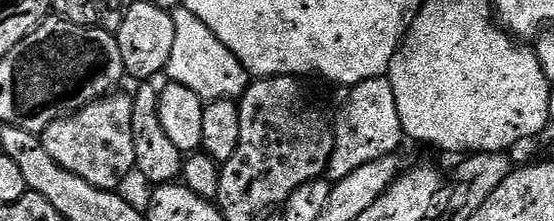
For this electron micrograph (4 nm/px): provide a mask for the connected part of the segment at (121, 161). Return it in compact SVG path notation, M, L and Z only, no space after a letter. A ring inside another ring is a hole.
M111 92L104 98L97 98L87 106L58 118L48 128L43 130L40 137L42 147L52 156L52 160L60 168L88 180L101 190L119 189L118 185L129 174L135 173L134 161L136 151L132 149L132 108L136 102L126 94Z

